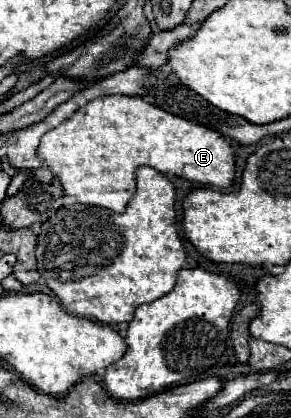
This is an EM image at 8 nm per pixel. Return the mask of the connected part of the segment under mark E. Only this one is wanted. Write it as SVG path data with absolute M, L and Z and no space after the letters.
M103 96L95 98L83 108L77 108L69 120L61 122L57 128L43 134L37 148L37 158L53 172L61 182L63 194L71 194L81 204L101 206L111 212L123 212L127 200L135 192L135 170L139 166L151 166L163 174L181 176L191 182L227 188L235 178L235 160L231 146L217 132L203 128L201 124L173 116L143 98L133 96Z

